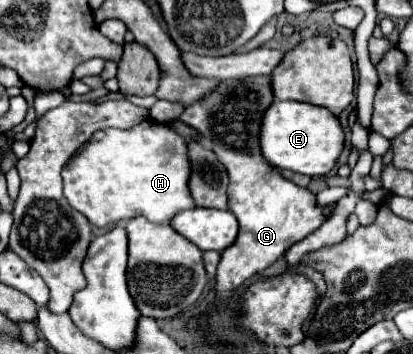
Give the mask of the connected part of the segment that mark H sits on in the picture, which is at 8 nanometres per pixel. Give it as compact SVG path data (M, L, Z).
M146 119L128 130L96 131L62 169L64 197L68 199L72 209L80 211L96 227L106 227L110 223L118 223L140 215L154 223L168 223L178 211L196 207L188 191L188 175L190 165L186 157L186 139L176 135L170 127L154 123L152 119Z

